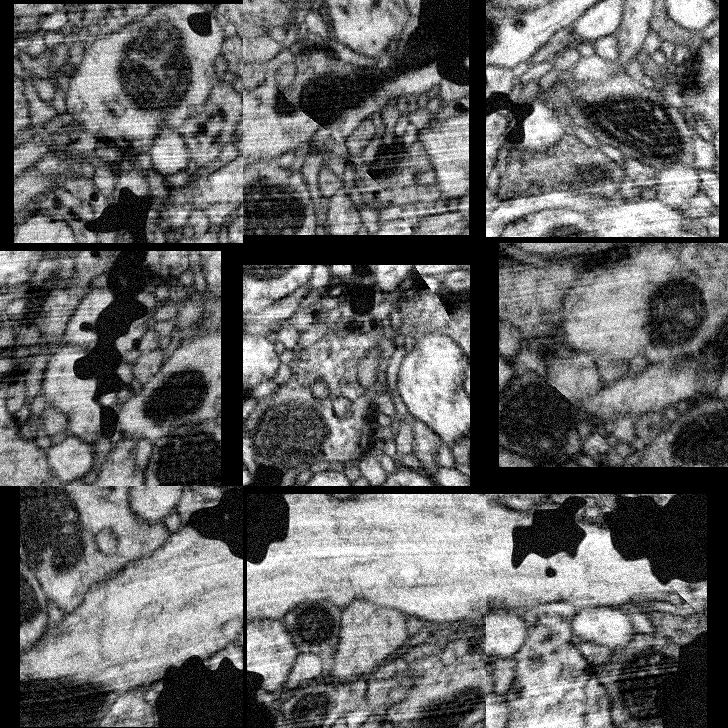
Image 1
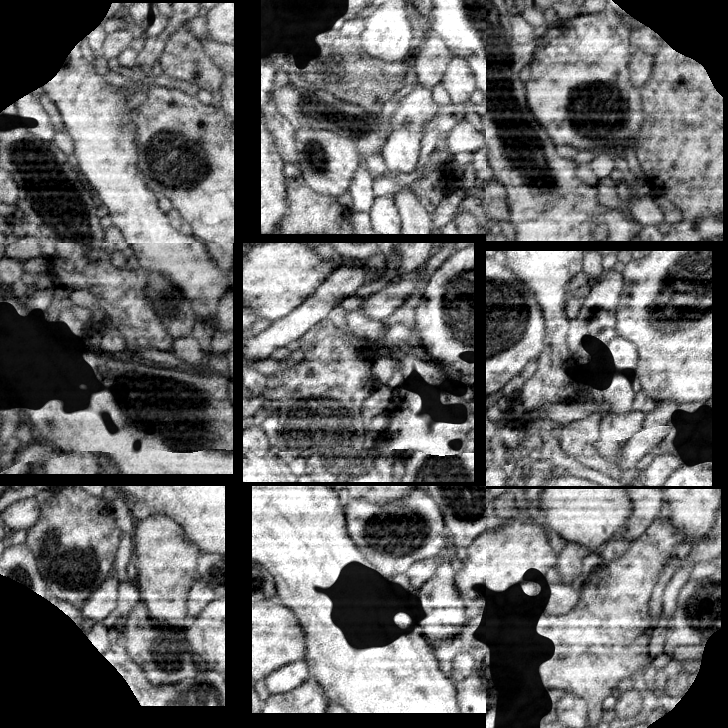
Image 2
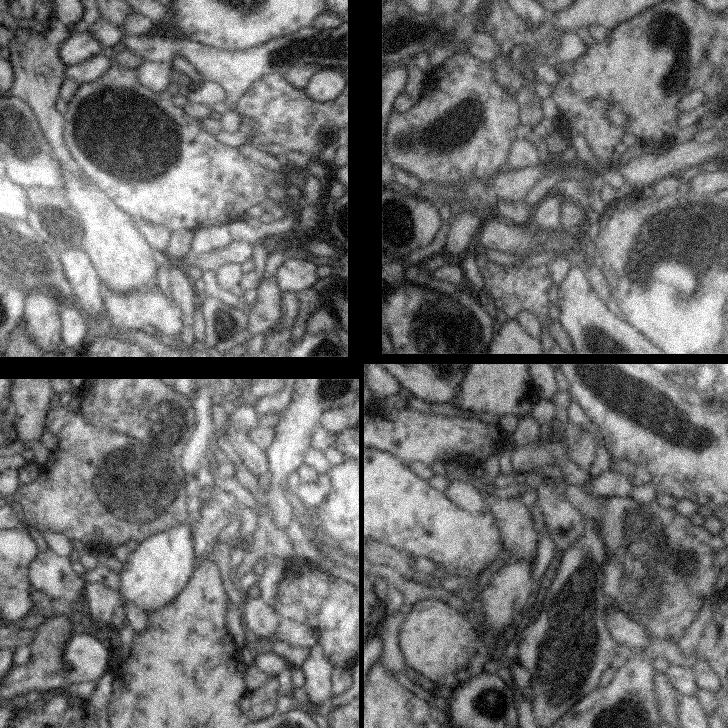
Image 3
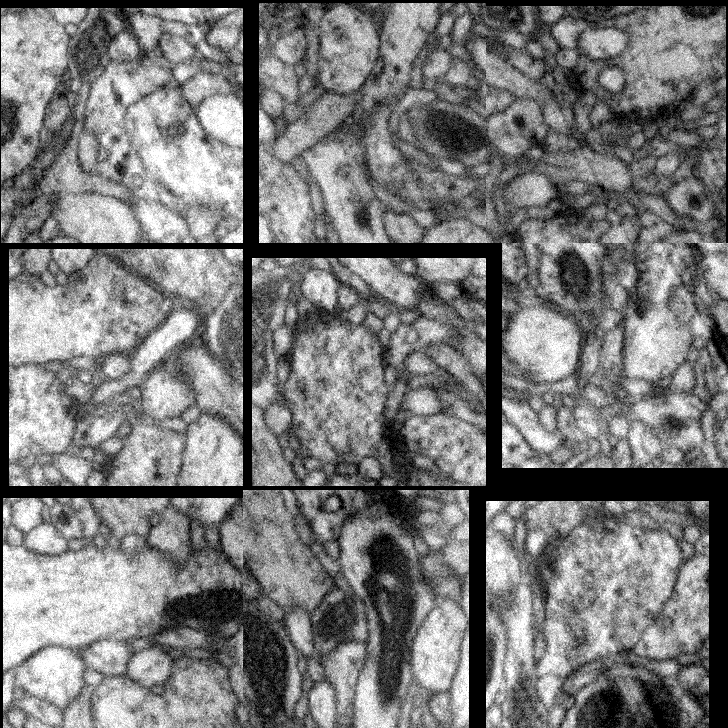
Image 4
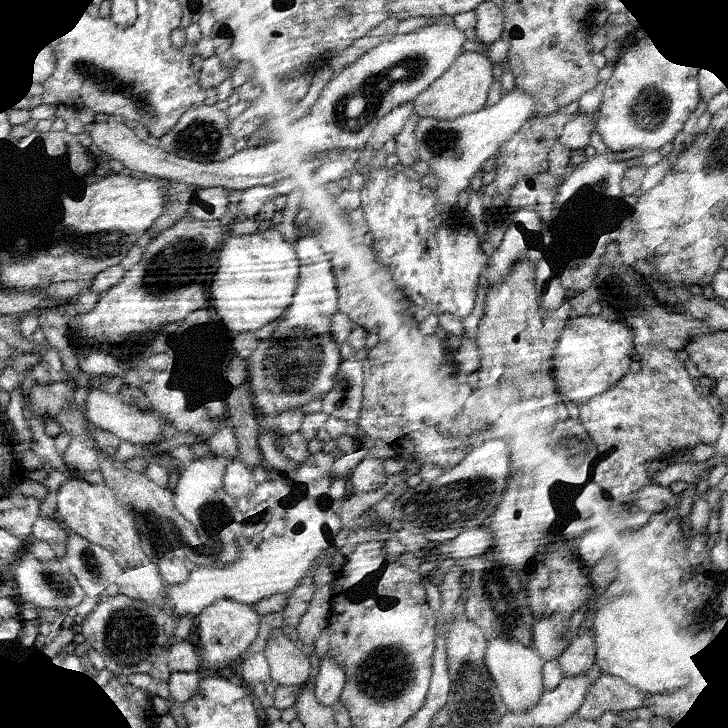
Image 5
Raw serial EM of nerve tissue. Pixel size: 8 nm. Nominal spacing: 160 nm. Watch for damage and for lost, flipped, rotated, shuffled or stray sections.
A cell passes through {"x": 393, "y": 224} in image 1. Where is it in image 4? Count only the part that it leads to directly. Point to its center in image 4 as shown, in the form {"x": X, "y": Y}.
{"x": 321, "y": 287}

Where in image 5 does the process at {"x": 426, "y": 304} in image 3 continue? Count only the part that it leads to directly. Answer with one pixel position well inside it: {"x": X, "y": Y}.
{"x": 294, "y": 364}

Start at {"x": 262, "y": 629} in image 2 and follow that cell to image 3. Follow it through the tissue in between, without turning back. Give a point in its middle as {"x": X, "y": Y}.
{"x": 436, "y": 642}

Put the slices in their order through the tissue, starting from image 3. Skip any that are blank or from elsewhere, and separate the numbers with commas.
3, 5, 4, 1, 2

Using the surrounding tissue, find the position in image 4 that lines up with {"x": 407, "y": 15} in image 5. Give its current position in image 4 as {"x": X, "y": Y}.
{"x": 518, "y": 676}

